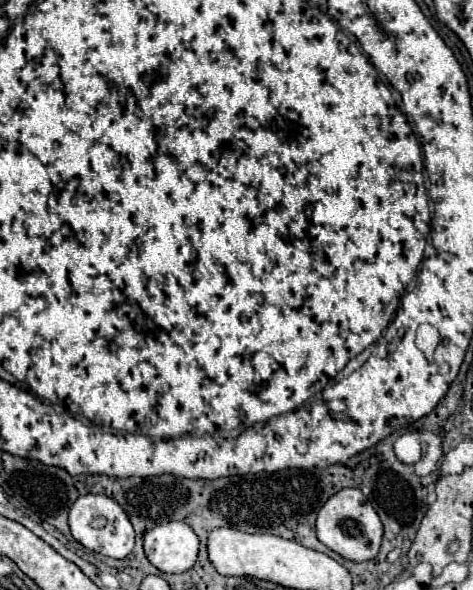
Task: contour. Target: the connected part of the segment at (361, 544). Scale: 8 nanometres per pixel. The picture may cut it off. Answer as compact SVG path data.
M344 488L330 496L328 502L320 508L316 518L316 534L324 546L328 546L342 558L352 562L366 562L378 554L384 528L368 498L358 488Z

